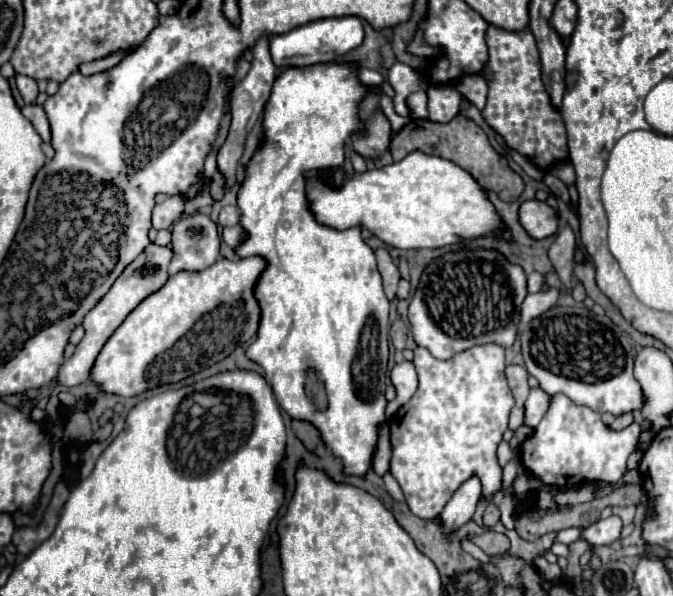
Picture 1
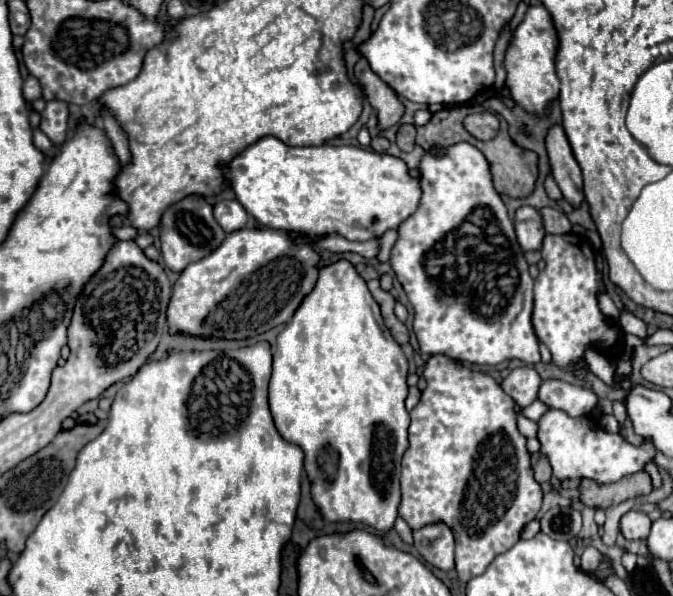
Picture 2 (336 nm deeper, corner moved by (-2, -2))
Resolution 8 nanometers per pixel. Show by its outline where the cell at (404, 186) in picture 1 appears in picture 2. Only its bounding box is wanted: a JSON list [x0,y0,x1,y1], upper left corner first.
[225,137,423,241]

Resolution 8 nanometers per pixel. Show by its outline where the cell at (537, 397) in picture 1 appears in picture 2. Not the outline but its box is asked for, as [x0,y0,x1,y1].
[539,379,599,417]

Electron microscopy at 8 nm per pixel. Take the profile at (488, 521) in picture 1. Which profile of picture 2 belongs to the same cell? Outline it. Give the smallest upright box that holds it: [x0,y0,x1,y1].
[531,453,551,483]

